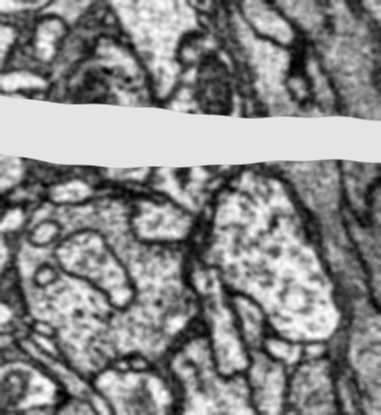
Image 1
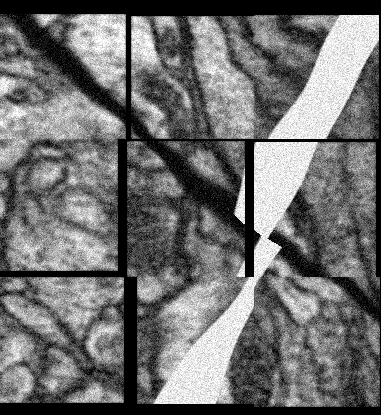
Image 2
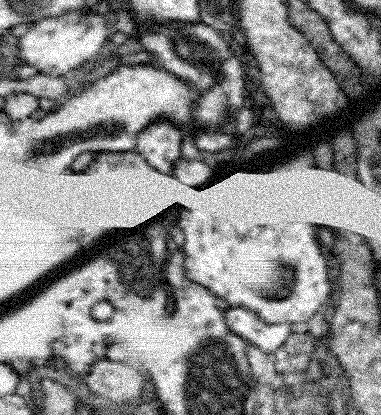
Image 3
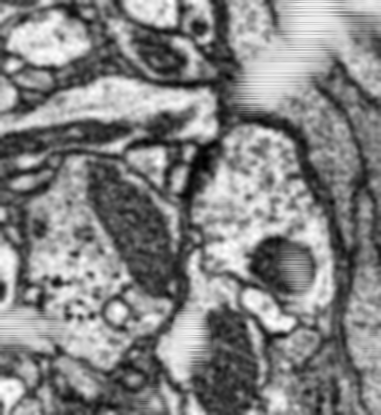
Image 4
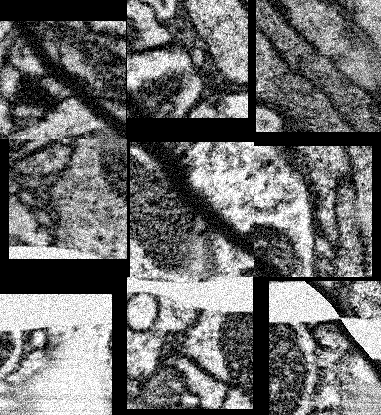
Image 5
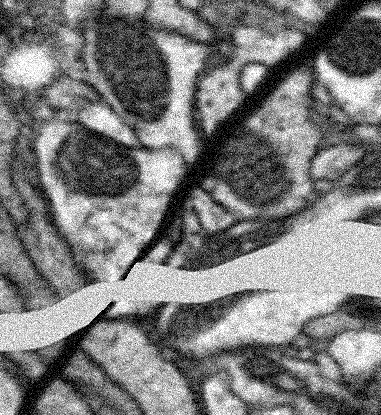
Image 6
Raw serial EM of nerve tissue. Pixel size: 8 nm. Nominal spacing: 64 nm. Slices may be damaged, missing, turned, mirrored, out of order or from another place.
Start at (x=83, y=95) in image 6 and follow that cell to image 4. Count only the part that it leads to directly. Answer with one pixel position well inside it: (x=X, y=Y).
(x=303, y=343)

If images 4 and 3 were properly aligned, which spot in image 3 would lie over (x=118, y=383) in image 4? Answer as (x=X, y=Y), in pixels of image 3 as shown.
(x=105, y=385)

